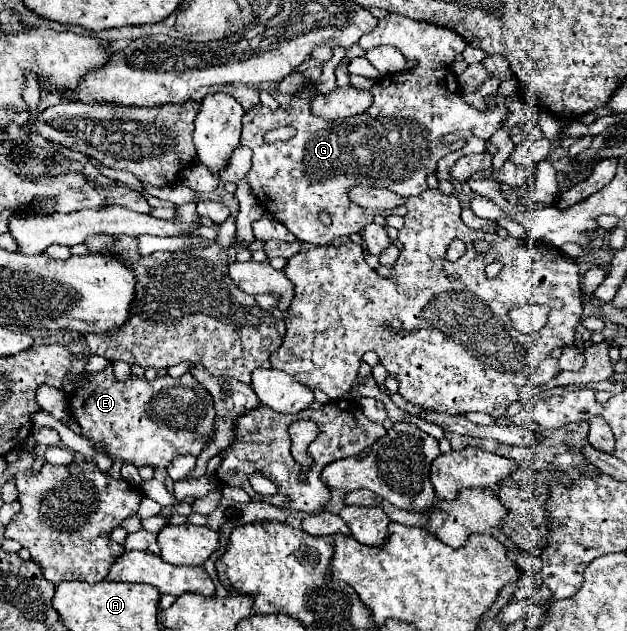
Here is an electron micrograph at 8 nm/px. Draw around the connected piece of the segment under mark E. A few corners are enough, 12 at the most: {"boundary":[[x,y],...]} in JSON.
{"boundary":[[112,364],[68,396],[90,446],[166,468],[212,436],[212,396],[190,372]]}

